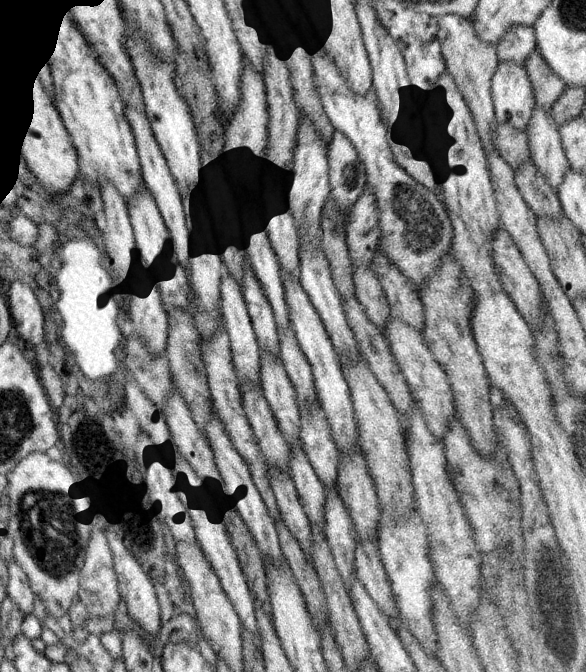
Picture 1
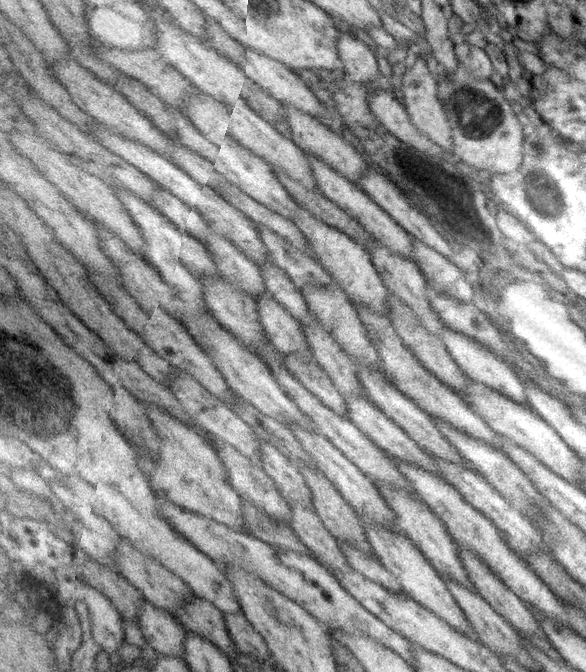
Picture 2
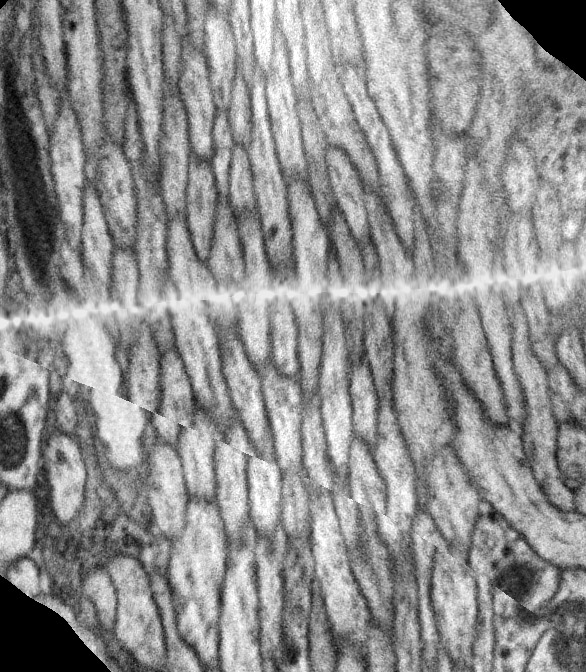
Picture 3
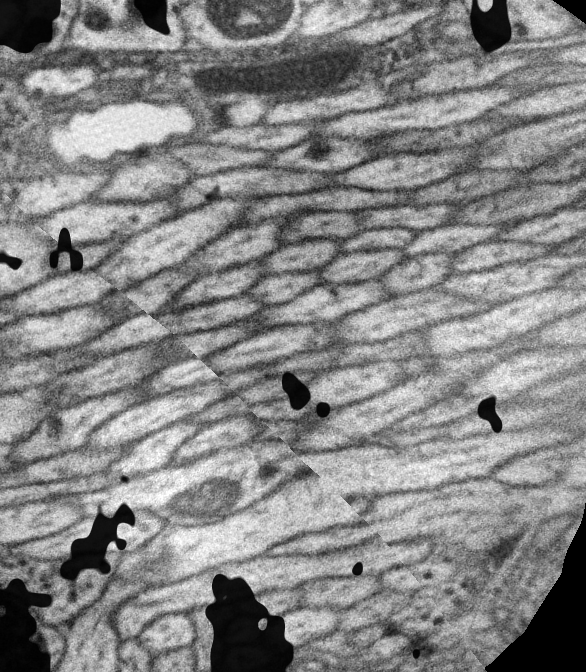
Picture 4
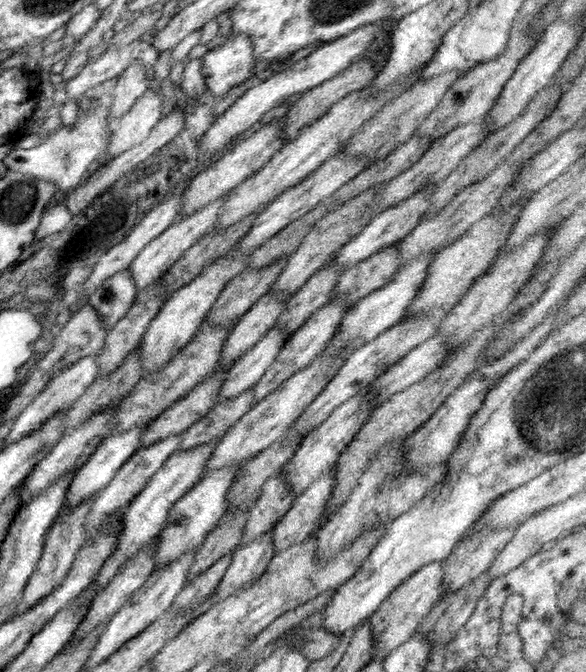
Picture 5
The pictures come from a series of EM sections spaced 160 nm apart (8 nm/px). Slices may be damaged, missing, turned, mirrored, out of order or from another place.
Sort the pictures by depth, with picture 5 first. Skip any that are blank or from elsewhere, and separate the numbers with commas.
5, 2, 1, 4, 3

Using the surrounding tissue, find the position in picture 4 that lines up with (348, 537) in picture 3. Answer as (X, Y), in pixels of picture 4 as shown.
(84, 406)

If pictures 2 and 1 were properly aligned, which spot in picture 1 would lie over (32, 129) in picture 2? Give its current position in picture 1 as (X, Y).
(455, 662)

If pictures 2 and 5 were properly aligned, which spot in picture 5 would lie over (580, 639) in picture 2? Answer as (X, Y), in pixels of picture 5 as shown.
(5, 643)

